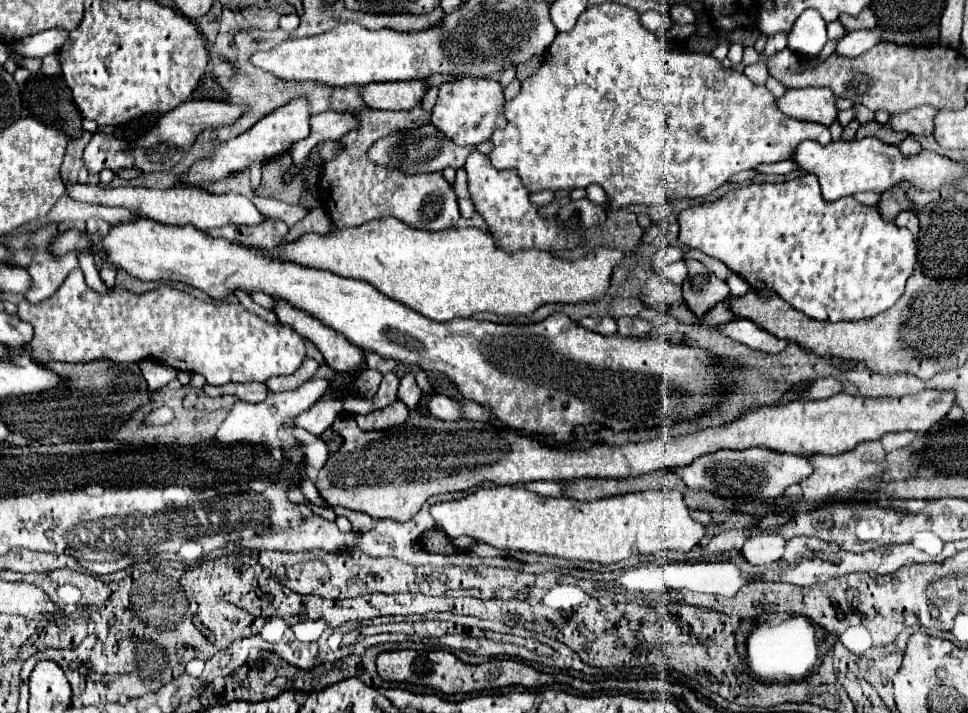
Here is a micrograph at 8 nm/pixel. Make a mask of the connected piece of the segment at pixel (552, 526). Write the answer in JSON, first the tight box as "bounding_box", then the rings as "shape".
{"bounding_box":[431,486,703,564],"shape":[[[497,486],[481,488],[461,500],[441,502],[431,506],[431,516],[437,526],[451,538],[471,536],[479,542],[491,544],[495,548],[509,548],[527,554],[547,554],[563,560],[585,560],[599,564],[615,564],[631,556],[653,554],[661,550],[689,552],[703,538],[703,524],[689,516],[689,508],[677,490],[647,490],[637,494],[623,494],[593,502],[579,502],[573,498],[547,498],[525,486]]]}

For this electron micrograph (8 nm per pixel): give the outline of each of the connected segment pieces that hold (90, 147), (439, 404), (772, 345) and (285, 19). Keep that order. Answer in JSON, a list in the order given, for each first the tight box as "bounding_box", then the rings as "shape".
[{"bounding_box":[83,132,133,174],"shape":[[[95,132],[83,152],[83,164],[87,166],[89,174],[99,174],[103,168],[111,168],[113,172],[119,168],[133,168],[133,158],[123,152],[125,148],[127,144],[117,140],[113,134]]]},{"bounding_box":[427,394,463,420],"shape":[[[435,394],[427,402],[427,408],[429,408],[431,416],[435,416],[439,420],[461,420],[463,418],[463,404],[457,400],[451,400],[443,394]]]},{"bounding_box":[719,318,789,352],"shape":[[[747,318],[723,324],[723,326],[719,326],[719,332],[727,334],[729,338],[735,338],[755,350],[763,350],[763,352],[781,352],[789,344],[789,340],[769,334],[767,330],[759,328],[753,320],[747,320]]]},{"bounding_box":[279,14,299,34],"shape":[[[289,14],[289,16],[281,16],[281,22],[279,22],[279,28],[287,34],[295,32],[299,28],[299,16],[297,14]]]}]

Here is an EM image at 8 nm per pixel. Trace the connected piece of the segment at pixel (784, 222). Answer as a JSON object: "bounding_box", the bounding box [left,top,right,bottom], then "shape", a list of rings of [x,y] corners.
{"bounding_box":[679,174,917,320],"shape":[[[805,174],[799,176],[795,180],[783,182],[783,184],[751,184],[739,190],[731,190],[727,192],[723,198],[715,200],[715,202],[703,202],[703,204],[695,204],[687,210],[683,210],[679,214],[679,240],[681,244],[689,246],[689,248],[699,248],[701,252],[719,258],[723,264],[727,264],[727,268],[731,268],[735,274],[739,274],[753,290],[775,290],[785,302],[789,302],[793,308],[801,310],[803,314],[807,314],[809,318],[817,318],[817,320],[859,320],[859,318],[873,318],[885,310],[889,310],[899,296],[903,294],[905,282],[907,278],[913,274],[913,266],[917,260],[917,250],[915,250],[915,240],[911,236],[911,232],[907,228],[897,228],[895,221],[885,221],[879,216],[879,209],[877,205],[863,206],[859,202],[853,200],[853,196],[847,198],[839,198],[835,202],[827,202],[821,196],[819,190],[819,182],[813,174]]]}

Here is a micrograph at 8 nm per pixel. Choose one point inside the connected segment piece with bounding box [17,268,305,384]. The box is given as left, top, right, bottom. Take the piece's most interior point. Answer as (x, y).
(224, 342)

